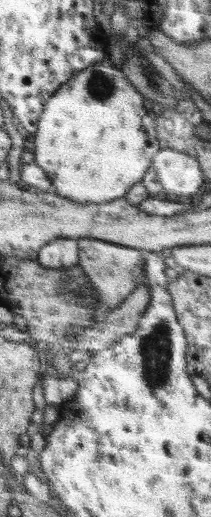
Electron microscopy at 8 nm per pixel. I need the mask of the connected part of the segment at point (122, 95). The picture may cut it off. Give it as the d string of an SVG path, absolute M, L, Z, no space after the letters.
M110 60L91 66L91 68L84 70L83 73L77 74L72 81L61 86L57 94L48 102L41 117L40 129L35 138L36 153L34 154L35 162L47 172L49 179L53 182L54 186L52 187L52 191L55 194L59 194L63 196L63 198L68 198L69 201L77 203L107 203L127 197L137 184L144 183L144 179L153 168L153 161L155 161L156 155L161 153L163 149L160 146L159 126L156 124L156 121L153 120L150 111L147 110L147 106L145 106L145 97L146 96L132 83L128 75L125 74L123 68L118 69Z

